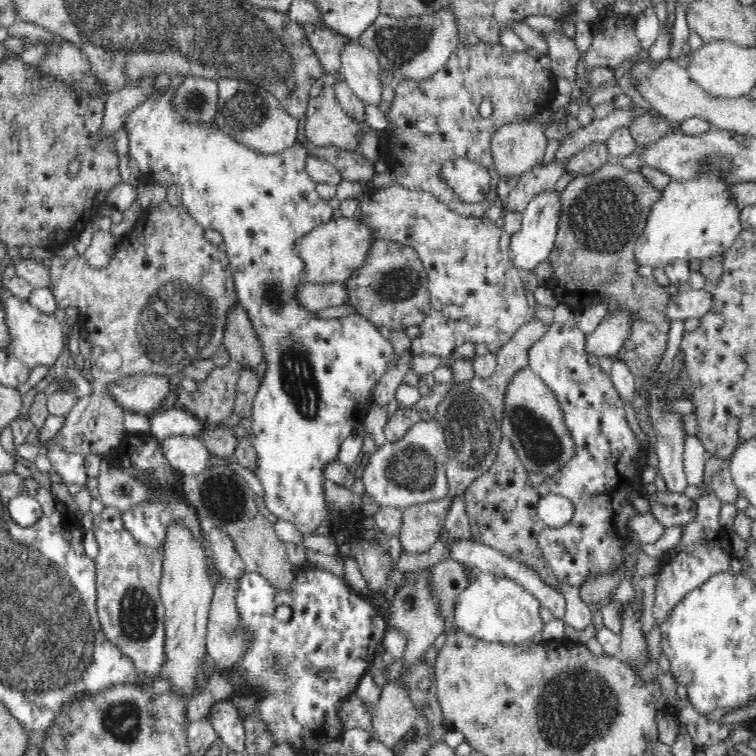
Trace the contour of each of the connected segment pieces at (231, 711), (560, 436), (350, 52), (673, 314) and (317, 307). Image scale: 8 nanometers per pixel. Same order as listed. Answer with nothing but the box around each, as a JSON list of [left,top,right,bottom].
[[207,698,246,753],[501,367,577,477],[340,42,384,106],[667,288,714,323],[297,283,348,312]]

